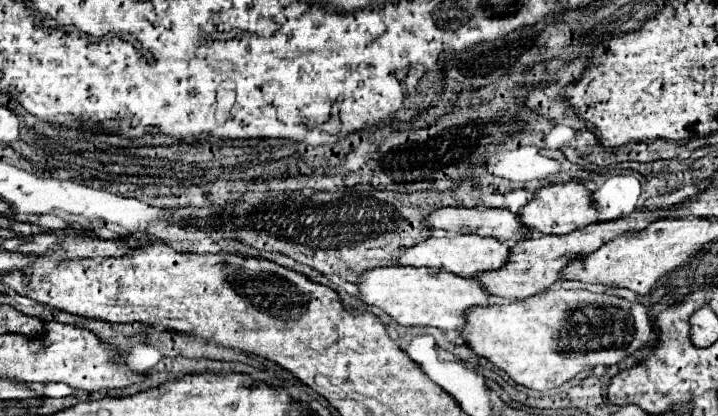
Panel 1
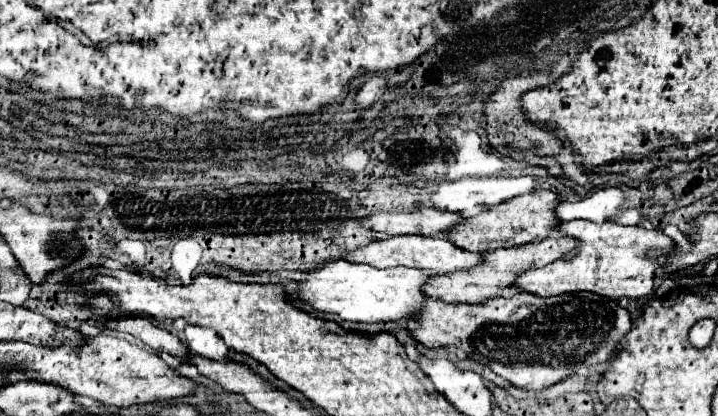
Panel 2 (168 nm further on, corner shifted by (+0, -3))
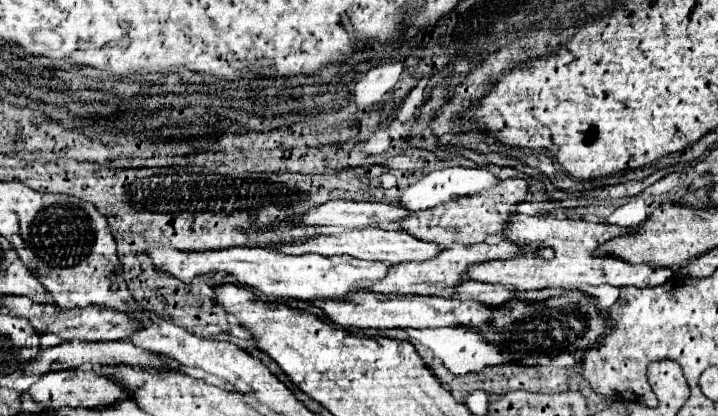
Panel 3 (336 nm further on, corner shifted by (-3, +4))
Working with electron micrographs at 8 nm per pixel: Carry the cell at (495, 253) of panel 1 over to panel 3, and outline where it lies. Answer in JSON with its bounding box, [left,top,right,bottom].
[278,228,442,264]

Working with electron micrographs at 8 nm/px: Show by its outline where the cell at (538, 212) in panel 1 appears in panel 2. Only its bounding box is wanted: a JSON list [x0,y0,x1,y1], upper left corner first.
[447,189,559,253]

